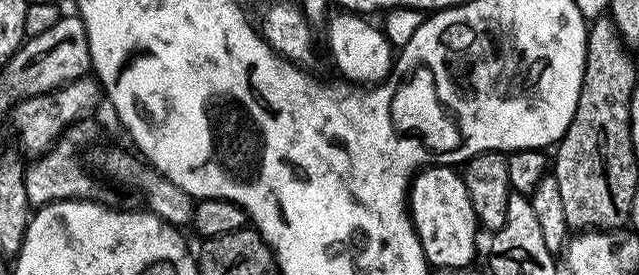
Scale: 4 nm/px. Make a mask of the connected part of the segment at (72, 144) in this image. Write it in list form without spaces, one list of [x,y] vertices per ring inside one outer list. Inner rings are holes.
[[[90,121],[79,122],[67,131],[63,131],[57,143],[46,154],[37,156],[31,162],[34,164],[29,164],[26,167],[24,189],[28,189],[28,201],[32,205],[58,203],[61,199],[88,199],[92,203],[99,203],[111,209],[118,209],[123,206],[121,197],[113,191],[115,188],[109,182],[99,178],[97,174],[95,174],[96,176],[89,175],[82,168],[81,161],[78,160],[78,154],[81,153],[82,146],[89,139],[96,138],[97,135],[98,131],[90,124]]]

